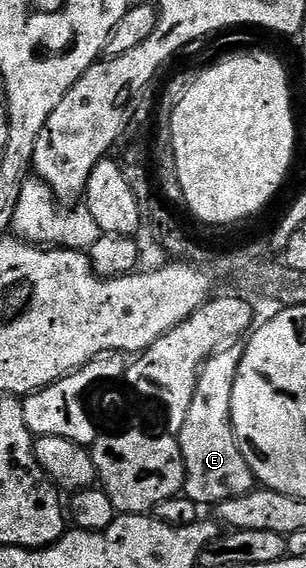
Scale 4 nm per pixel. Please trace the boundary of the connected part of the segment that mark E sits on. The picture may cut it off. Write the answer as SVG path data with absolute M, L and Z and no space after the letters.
M225 345L208 358L200 370L190 413L186 413L186 421L182 421L178 438L184 462L183 494L196 503L215 505L230 501L250 493L257 486L256 474L250 469L246 457L242 457L232 428L232 394L241 354L239 346Z

